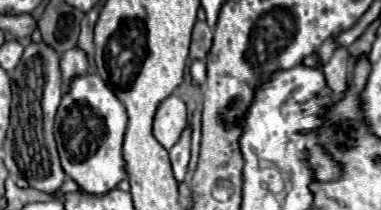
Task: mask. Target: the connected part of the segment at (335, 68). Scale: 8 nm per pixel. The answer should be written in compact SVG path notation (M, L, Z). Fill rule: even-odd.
M344 47L336 49L332 59L322 67L322 73L324 73L326 85L330 87L330 91L340 99L348 83L348 53Z

